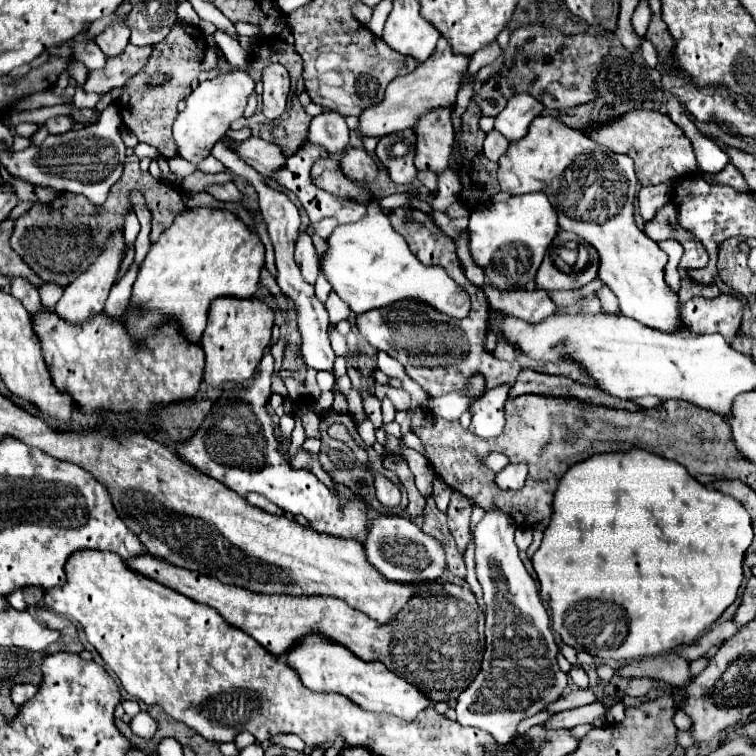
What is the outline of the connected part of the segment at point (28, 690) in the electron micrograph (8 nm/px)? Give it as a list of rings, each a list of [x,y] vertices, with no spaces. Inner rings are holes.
[[[16,685],[12,689],[12,699],[16,705],[20,705],[20,703],[28,701],[32,695],[36,695],[36,691],[38,691],[36,685]]]

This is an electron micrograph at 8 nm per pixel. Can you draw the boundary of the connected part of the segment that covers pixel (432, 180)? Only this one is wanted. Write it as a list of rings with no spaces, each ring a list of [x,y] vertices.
[[[420,171],[420,173],[418,173],[418,181],[420,181],[430,193],[434,193],[434,191],[438,189],[438,177],[432,175],[430,171]]]

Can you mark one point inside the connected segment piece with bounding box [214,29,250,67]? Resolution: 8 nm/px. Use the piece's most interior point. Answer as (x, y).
(234, 53)

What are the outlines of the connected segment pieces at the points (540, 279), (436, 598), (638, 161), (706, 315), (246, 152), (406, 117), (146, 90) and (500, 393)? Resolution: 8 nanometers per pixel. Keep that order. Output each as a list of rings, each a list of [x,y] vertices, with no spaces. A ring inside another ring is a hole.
[[[572,235],[572,249],[580,251],[580,255],[588,255],[582,269],[578,269],[574,273],[562,273],[550,257],[544,257],[544,261],[536,273],[536,289],[544,289],[544,291],[578,289],[578,287],[586,285],[588,281],[596,279],[596,269],[598,269],[596,251],[588,243],[584,243],[578,235]]]
[[[142,555],[140,559],[126,563],[134,567],[134,571],[172,587],[192,601],[216,609],[230,625],[254,637],[272,655],[282,655],[302,635],[318,631],[336,639],[364,661],[384,663],[392,673],[418,687],[432,703],[456,699],[460,691],[472,683],[484,653],[484,611],[470,589],[462,589],[452,583],[428,581],[428,587],[424,587],[424,591],[420,591],[420,595],[416,595],[416,599],[412,599],[412,603],[408,603],[392,623],[382,625],[334,597],[250,593],[240,587],[222,585],[218,579],[196,575],[196,571],[174,567],[152,555]]]
[[[637,109],[618,115],[610,121],[598,121],[584,127],[584,133],[596,143],[608,147],[616,153],[626,153],[634,159],[636,177],[642,187],[658,185],[668,179],[686,175],[688,171],[696,171],[696,159],[692,151],[690,139],[682,133],[682,129],[672,123],[672,119],[656,110]]]
[[[720,295],[716,299],[692,297],[682,307],[684,329],[702,335],[702,333],[720,333],[728,343],[736,337],[742,319],[742,305],[732,295]]]
[[[224,135],[222,143],[226,143],[240,159],[244,159],[250,167],[254,167],[264,177],[268,177],[268,171],[274,171],[276,167],[282,167],[286,163],[280,147],[260,137],[250,137],[246,141],[234,141],[228,135]]]
[[[442,37],[438,41],[436,51],[424,63],[418,63],[418,67],[412,73],[396,77],[388,85],[386,97],[382,99],[382,103],[378,103],[374,107],[368,107],[360,113],[358,129],[356,129],[358,137],[380,139],[382,135],[398,133],[398,131],[404,131],[404,129],[412,127],[414,123],[420,121],[420,117],[424,117],[426,113],[430,113],[434,109],[452,107],[454,101],[456,101],[456,93],[460,89],[460,75],[466,73],[466,69],[468,69],[468,57],[454,55],[450,45]]]
[[[178,21],[172,27],[172,31],[168,33],[168,37],[152,47],[150,59],[146,61],[142,71],[136,73],[132,77],[132,81],[126,83],[126,87],[124,87],[126,93],[120,97],[120,103],[116,103],[124,125],[138,137],[138,141],[156,147],[158,153],[166,159],[176,157],[176,143],[172,137],[176,105],[180,99],[186,99],[190,95],[190,91],[192,91],[190,81],[200,75],[202,61],[204,61],[204,49],[206,49],[206,37],[196,27],[190,27],[182,21]],[[154,73],[170,73],[170,79],[160,85],[146,83],[146,77],[150,77]]]
[[[494,387],[486,391],[472,407],[468,409],[472,413],[470,431],[478,437],[490,439],[500,435],[504,429],[504,403],[508,399],[510,387]]]

